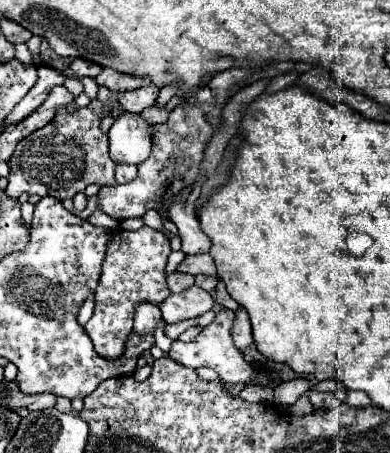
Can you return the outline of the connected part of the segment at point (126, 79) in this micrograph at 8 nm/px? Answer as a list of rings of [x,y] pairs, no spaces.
[[[105,68],[101,70],[101,74],[95,78],[97,86],[107,86],[111,92],[127,92],[127,90],[135,90],[141,86],[149,86],[151,80],[145,78],[137,78],[137,76],[129,76],[129,74],[121,74],[117,70]]]

